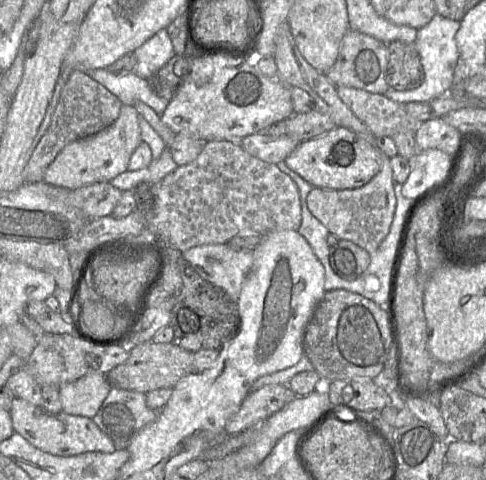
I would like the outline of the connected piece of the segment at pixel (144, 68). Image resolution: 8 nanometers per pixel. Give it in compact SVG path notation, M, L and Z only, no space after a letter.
M167 29L158 31L133 53L137 61L134 73L144 79L153 76L175 55Z

